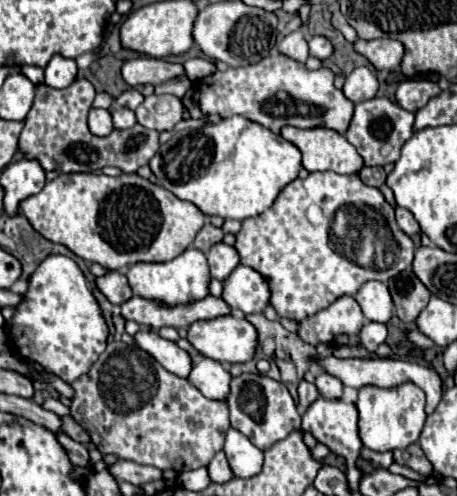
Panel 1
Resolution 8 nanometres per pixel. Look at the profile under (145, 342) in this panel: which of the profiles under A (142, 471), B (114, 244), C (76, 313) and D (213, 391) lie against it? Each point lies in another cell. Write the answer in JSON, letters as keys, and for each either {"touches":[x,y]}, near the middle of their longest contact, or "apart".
{"A":"apart","B":"apart","C":"apart","D":{"touches":[190,370]}}

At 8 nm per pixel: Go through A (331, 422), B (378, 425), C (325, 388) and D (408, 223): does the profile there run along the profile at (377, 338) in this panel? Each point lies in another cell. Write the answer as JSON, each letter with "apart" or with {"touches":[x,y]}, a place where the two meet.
{"A":"apart","B":"apart","C":"apart","D":"apart"}

